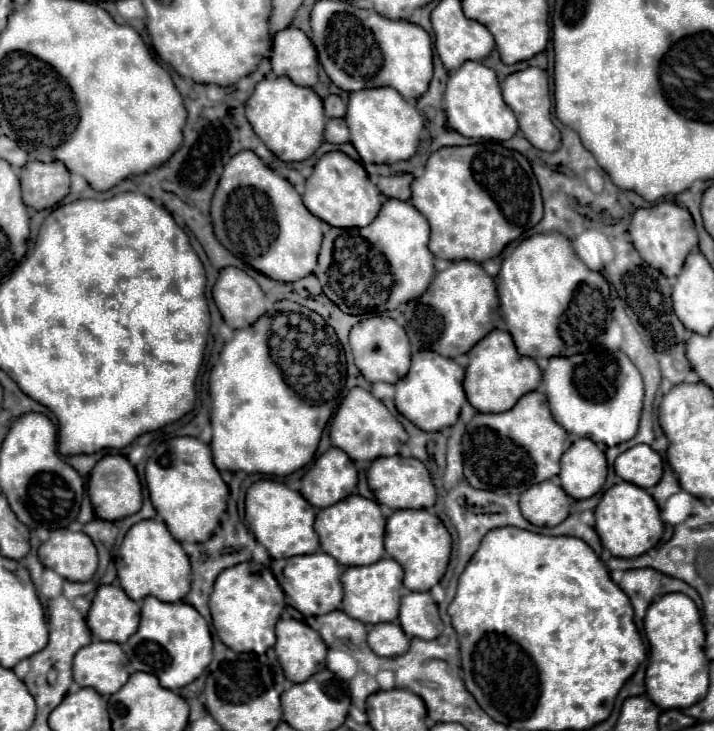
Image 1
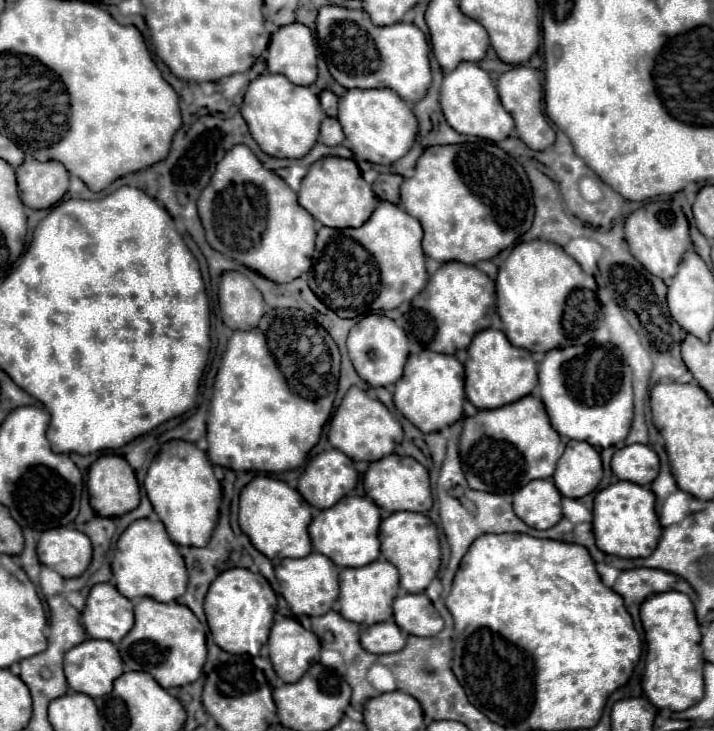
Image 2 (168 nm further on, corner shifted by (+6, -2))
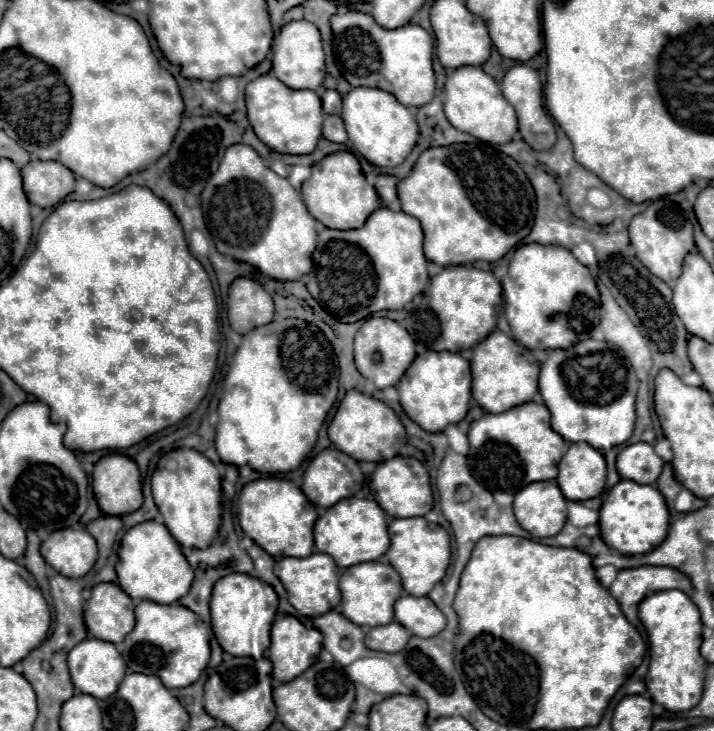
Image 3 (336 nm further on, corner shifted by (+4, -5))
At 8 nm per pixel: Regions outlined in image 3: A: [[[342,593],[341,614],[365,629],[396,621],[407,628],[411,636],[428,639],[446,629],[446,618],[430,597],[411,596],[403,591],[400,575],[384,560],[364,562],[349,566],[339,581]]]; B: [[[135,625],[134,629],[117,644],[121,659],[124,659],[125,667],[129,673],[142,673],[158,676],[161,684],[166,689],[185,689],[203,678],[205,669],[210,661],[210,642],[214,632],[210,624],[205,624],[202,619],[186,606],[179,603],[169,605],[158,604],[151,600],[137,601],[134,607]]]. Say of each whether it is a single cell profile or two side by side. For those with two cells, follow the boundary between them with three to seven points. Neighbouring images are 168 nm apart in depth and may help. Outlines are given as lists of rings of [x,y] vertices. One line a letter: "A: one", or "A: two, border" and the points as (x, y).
A: two, border (404, 592), (392, 605), (395, 620)
B: one

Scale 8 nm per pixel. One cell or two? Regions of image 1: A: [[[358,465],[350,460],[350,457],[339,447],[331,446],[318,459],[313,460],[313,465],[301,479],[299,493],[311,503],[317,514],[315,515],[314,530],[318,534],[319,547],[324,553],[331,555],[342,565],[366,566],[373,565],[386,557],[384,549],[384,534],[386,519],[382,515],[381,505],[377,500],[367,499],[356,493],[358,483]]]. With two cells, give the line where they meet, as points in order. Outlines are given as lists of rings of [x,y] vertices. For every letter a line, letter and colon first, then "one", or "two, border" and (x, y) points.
A: two, border (355, 493), (345, 496), (329, 506), (317, 509)

